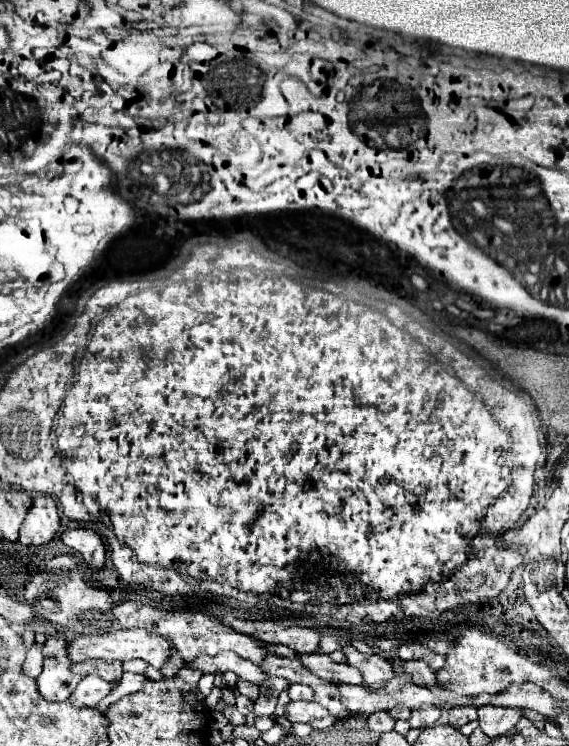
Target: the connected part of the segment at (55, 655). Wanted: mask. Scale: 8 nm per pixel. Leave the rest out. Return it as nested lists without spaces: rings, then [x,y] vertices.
[[[47,636],[45,646],[43,646],[45,664],[43,664],[41,676],[37,678],[37,686],[43,698],[51,702],[67,700],[71,692],[77,688],[77,684],[85,678],[71,670],[71,660],[67,656],[67,648],[69,648],[67,644],[69,642],[65,638]]]

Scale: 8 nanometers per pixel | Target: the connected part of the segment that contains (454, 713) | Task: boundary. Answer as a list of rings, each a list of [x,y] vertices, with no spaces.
[[[455,706],[455,708],[449,710],[449,724],[453,728],[459,728],[465,722],[475,720],[475,718],[477,718],[477,708],[475,706]]]

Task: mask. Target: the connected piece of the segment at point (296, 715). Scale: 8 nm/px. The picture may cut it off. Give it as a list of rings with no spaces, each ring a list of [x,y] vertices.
[[[289,702],[285,706],[285,714],[283,714],[291,724],[295,722],[303,722],[313,726],[315,730],[325,730],[331,724],[335,724],[337,720],[319,704],[315,702]]]

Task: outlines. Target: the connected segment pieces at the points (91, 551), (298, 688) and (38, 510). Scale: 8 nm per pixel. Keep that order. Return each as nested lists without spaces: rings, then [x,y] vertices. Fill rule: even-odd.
[[[73,528],[73,530],[65,530],[61,536],[61,542],[79,552],[85,562],[89,562],[93,568],[101,568],[105,562],[105,542],[101,540],[101,536],[95,530],[89,528]]]
[[[292,684],[288,688],[288,695],[291,701],[312,701],[313,690],[304,684]]]
[[[37,496],[27,510],[27,516],[19,528],[19,542],[23,546],[47,544],[59,530],[61,518],[51,496]]]

